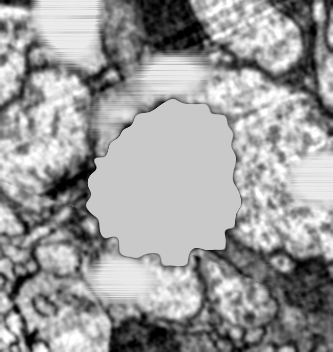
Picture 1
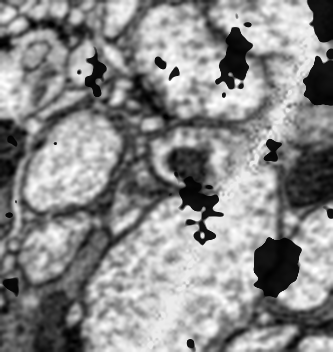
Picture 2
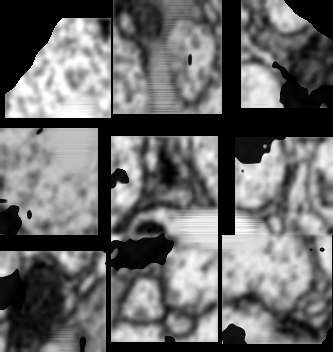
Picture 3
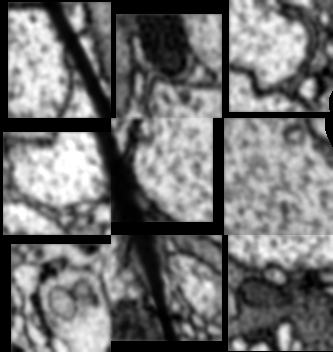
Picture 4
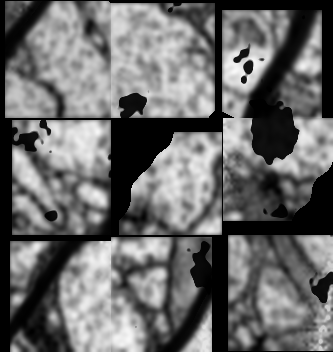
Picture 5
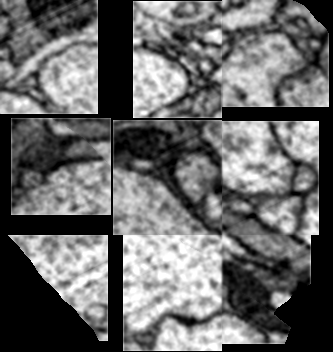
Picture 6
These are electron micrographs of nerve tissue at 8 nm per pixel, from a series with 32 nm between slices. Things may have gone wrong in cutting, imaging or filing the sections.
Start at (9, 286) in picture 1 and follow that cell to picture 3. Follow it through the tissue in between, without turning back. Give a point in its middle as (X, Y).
(316, 231)

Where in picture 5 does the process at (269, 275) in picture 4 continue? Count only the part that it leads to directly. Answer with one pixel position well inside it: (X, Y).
(242, 170)

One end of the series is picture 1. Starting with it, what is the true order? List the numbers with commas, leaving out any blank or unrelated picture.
1, 2, 3, 4, 5, 6

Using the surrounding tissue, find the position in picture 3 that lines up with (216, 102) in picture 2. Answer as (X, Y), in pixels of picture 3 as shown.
(196, 255)

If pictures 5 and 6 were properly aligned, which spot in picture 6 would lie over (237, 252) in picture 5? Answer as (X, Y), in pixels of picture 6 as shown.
(80, 103)

